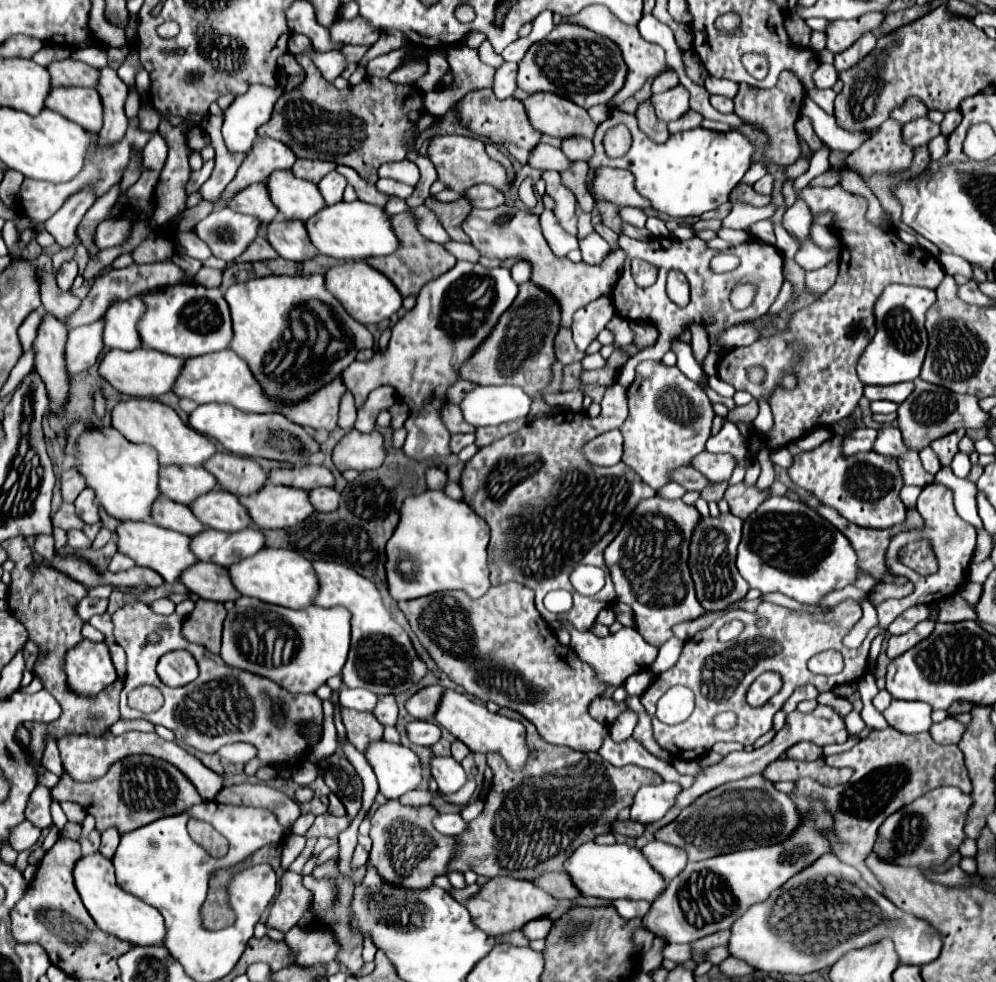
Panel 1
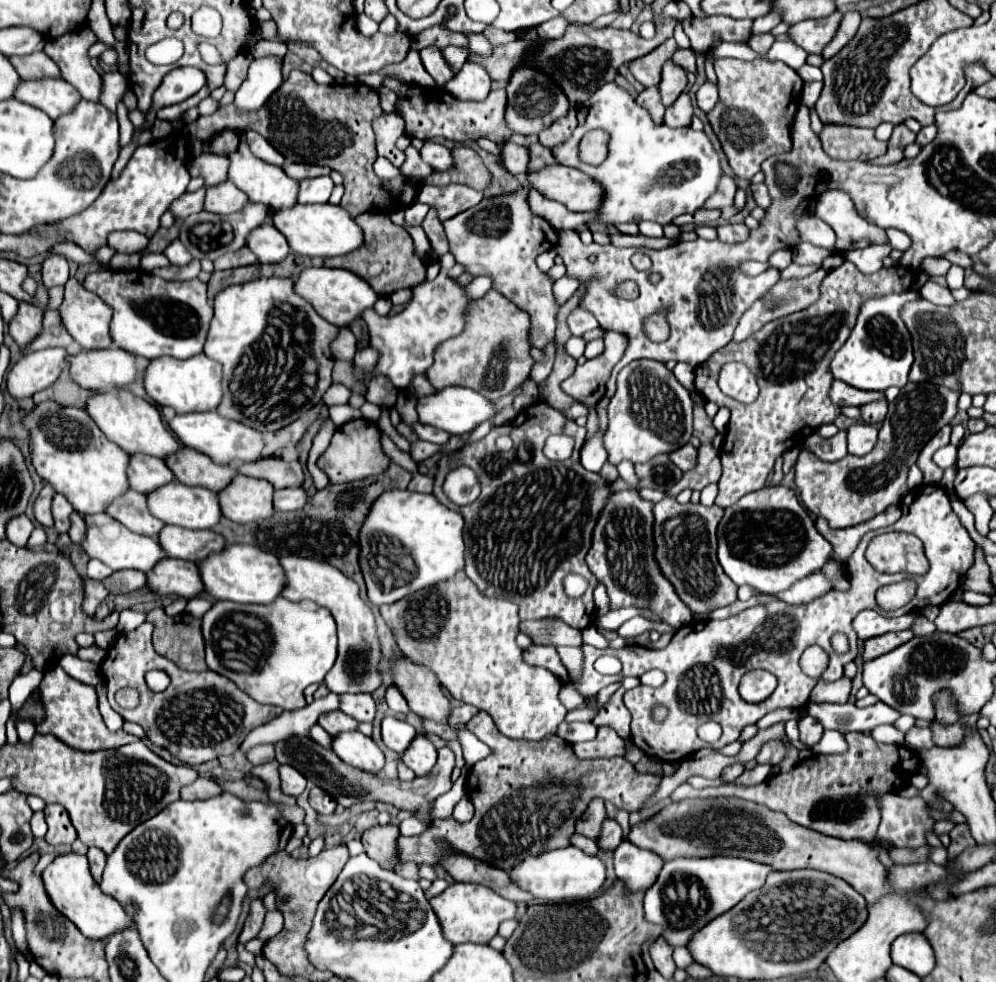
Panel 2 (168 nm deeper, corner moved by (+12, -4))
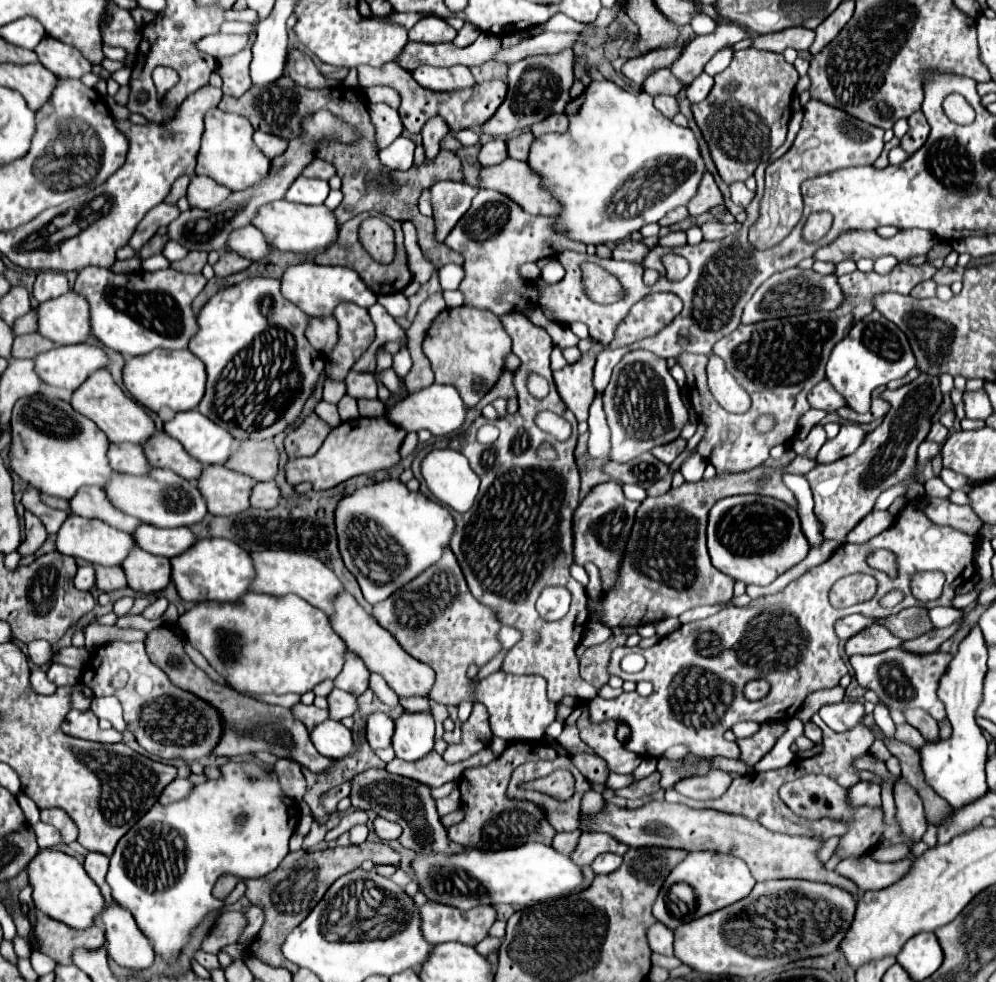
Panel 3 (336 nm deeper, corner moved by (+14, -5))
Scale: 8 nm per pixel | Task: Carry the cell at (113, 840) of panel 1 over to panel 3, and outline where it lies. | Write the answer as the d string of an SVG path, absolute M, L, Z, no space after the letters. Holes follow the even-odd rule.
M89 852L85 856L85 870L87 874L93 878L93 882L101 888L107 904L113 902L113 898L109 898L109 886L105 882L105 874L107 874L107 866L109 866L109 858L105 854L95 854L95 852Z

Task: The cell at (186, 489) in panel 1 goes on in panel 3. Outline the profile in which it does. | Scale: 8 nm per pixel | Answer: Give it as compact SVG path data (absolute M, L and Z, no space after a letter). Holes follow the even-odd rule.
M111 444L109 464L119 474L145 476L149 474L149 462L139 444Z

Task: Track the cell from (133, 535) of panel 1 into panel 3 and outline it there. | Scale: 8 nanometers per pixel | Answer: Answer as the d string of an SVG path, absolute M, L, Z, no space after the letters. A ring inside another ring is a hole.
M69 514L61 530L57 532L57 552L73 558L83 558L85 562L99 564L99 566L121 566L133 548L137 548L137 544L131 534L113 528L103 520L81 518L77 514Z

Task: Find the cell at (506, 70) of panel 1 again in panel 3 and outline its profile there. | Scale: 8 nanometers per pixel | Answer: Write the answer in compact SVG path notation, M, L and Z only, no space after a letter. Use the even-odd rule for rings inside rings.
M457 66L457 68L417 68L413 72L413 78L433 92L453 92L453 90L465 90L473 88L477 82L469 68Z

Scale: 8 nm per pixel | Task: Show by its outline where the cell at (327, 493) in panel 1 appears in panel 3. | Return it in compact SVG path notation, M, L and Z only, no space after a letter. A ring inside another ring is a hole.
M257 482L253 488L253 496L251 496L251 506L253 508L275 508L281 500L281 490L277 486L277 482Z

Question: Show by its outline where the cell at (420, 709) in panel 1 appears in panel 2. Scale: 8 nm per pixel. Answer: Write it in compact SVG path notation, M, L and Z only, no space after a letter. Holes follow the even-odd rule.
M393 685L387 687L387 693L385 693L385 701L389 705L389 709L393 709L395 713L407 713L409 711L409 705L405 701L405 697L401 695L401 691Z

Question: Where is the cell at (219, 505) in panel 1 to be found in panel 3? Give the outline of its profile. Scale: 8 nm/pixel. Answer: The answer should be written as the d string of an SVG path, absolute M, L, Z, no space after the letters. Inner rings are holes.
M151 468L149 476L113 474L113 480L105 486L105 492L109 492L109 498L113 500L113 504L117 504L117 508L121 508L125 514L131 514L141 522L153 524L159 528L193 526L201 522L207 514L207 504L201 492L197 490L197 486L163 468Z

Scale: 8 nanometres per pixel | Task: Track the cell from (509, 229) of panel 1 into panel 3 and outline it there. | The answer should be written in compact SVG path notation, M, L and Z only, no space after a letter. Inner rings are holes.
M479 190L477 196L473 198L473 204L469 208L469 212L465 212L465 216L455 224L455 228L449 232L449 236L445 238L445 244L453 250L457 250L463 256L463 270L465 270L465 278L459 284L459 290L465 294L465 304L469 306L477 306L477 308L485 308L491 310L495 316L505 316L505 314L513 314L519 312L523 316L527 316L529 310L527 306L537 306L539 302L539 288L535 284L531 284L529 288L529 280L525 280L519 272L519 268L525 262L535 262L539 258L547 258L547 256L557 256L559 252L563 252L565 248L573 248L573 246L581 246L577 240L571 240L567 234L557 232L553 228L557 220L553 216L533 216L529 212L525 212L517 202L509 200L509 196L495 192L495 190Z

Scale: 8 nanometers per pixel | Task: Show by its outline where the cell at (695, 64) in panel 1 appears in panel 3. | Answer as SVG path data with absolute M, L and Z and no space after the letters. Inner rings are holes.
M657 96L657 98L655 98L655 108L657 108L663 116L667 116L669 120L671 120L675 114L679 114L679 104L677 104L677 100L675 100L673 96Z

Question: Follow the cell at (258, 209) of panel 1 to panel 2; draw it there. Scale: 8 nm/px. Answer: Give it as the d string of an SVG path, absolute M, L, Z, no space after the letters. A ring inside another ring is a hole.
M223 181L215 187L207 187L203 209L211 213L227 215L227 213L243 209L245 203L247 203L247 195L241 189L237 189L231 181Z

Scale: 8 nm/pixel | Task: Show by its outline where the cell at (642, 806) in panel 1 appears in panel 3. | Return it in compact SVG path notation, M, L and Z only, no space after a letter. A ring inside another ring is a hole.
M583 832L577 844L577 850L571 854L575 864L587 866L591 864L599 854L603 852L613 852L613 854L627 854L629 846L617 842L613 836L605 832Z

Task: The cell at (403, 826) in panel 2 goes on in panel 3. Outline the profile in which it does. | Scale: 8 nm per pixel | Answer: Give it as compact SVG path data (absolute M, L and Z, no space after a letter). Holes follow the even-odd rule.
M377 818L375 824L373 824L373 828L375 828L375 832L379 834L379 838L385 840L385 842L397 840L397 838L401 836L401 832L403 832L397 822L389 822L387 818Z

